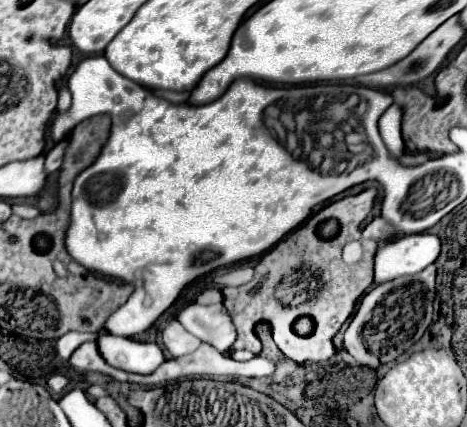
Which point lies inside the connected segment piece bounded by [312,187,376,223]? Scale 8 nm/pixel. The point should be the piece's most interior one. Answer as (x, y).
(358, 206)

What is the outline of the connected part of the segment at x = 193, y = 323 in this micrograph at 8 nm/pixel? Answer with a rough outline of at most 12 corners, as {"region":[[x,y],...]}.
{"region":[[192,303],[178,321],[220,353],[236,341],[224,305]]}

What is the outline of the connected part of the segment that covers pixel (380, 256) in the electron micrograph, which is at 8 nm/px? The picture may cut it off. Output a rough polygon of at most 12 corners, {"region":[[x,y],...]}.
{"region":[[400,237],[374,257],[374,283],[416,275],[436,261],[440,239]]}

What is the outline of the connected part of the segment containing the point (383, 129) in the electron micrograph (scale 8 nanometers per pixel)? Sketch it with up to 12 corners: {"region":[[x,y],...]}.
{"region":[[392,105],[380,117],[380,133],[392,155],[404,153],[402,109]]}

